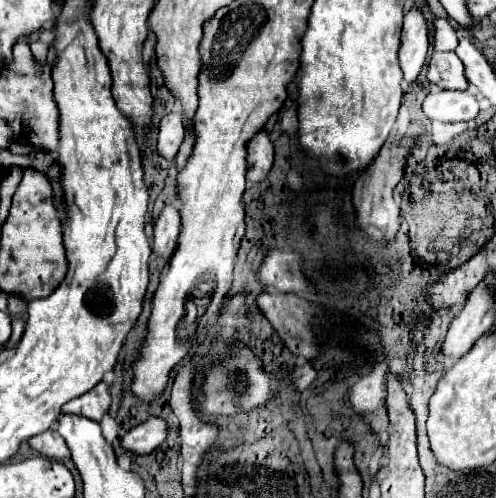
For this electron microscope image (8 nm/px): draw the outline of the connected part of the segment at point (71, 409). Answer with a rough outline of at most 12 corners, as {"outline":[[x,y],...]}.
{"outline":[[109,388],[95,390],[67,402],[63,414],[101,420],[111,404]]}

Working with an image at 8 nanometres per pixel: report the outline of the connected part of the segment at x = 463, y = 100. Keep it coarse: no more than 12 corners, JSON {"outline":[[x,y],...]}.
{"outline":[[469,90],[425,98],[425,114],[441,122],[469,122],[479,102]]}

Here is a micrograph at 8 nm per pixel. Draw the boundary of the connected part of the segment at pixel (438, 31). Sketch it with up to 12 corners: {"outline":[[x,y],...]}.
{"outline":[[435,18],[435,50],[455,50],[455,28]]}

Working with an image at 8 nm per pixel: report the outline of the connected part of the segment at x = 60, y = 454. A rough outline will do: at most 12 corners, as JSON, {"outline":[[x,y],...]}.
{"outline":[[55,430],[29,440],[33,450],[47,458],[69,456],[65,440]]}

